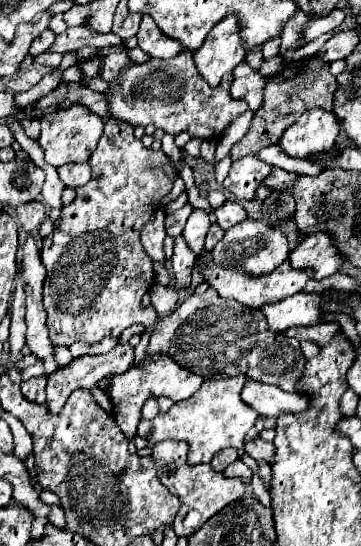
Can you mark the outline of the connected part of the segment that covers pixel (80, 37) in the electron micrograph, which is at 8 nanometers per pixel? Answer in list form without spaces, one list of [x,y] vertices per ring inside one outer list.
[[[68,27],[66,33],[58,35],[56,41],[52,43],[50,53],[66,53],[72,49],[84,49],[84,47],[114,47],[122,45],[122,39],[116,33],[94,33],[88,27]]]

